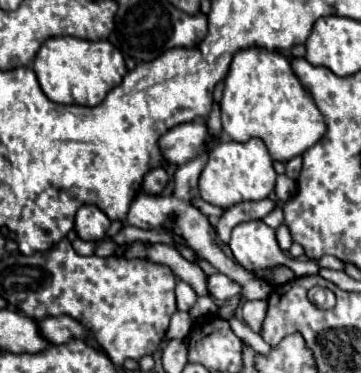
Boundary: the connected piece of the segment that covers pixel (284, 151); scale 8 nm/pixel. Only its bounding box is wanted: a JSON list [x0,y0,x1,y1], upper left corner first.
[219,47,325,163]

